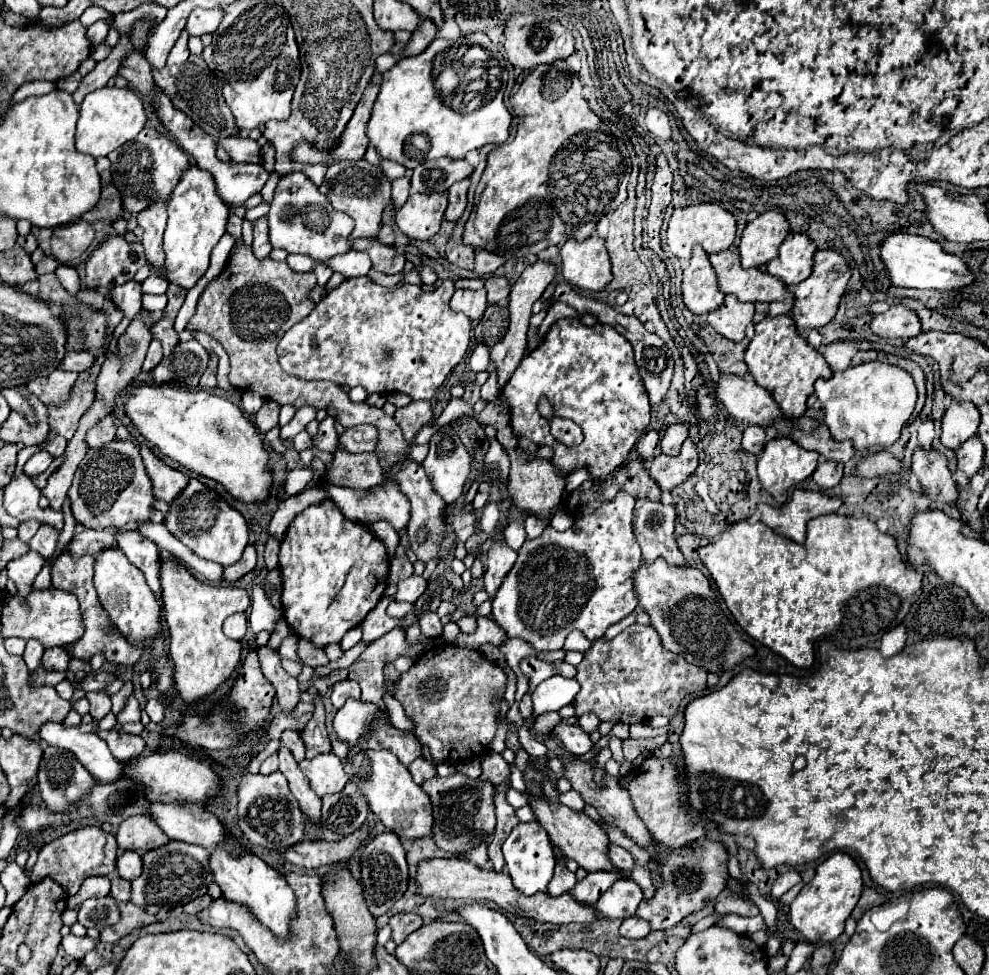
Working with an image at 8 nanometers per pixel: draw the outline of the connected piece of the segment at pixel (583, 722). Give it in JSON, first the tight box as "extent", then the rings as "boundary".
{"extent":[579,713,601,735],"boundary":[[[585,713],[585,715],[579,717],[579,725],[581,725],[581,729],[587,731],[589,735],[591,735],[593,731],[597,731],[599,723],[601,723],[601,721],[599,721],[599,717],[597,717],[595,713]]]}

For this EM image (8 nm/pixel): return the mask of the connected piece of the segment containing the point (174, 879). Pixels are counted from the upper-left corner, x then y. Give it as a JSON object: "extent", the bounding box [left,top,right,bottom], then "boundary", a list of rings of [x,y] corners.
{"extent":[131,841,213,915],"boundary":[[[169,841],[163,847],[147,851],[143,855],[143,873],[135,881],[131,881],[131,903],[145,907],[149,915],[157,915],[207,893],[207,885],[213,881],[207,857],[207,849],[181,841]]]}

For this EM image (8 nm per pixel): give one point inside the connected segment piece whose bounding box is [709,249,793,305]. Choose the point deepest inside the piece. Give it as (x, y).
(753, 285)

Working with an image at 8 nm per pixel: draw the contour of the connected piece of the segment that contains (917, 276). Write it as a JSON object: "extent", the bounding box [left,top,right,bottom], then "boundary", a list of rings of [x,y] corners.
{"extent":[881,233,973,289],"boundary":[[[891,233],[881,241],[881,261],[895,287],[917,287],[917,289],[959,289],[973,281],[973,273],[967,269],[963,259],[949,255],[937,241],[911,233]]]}

